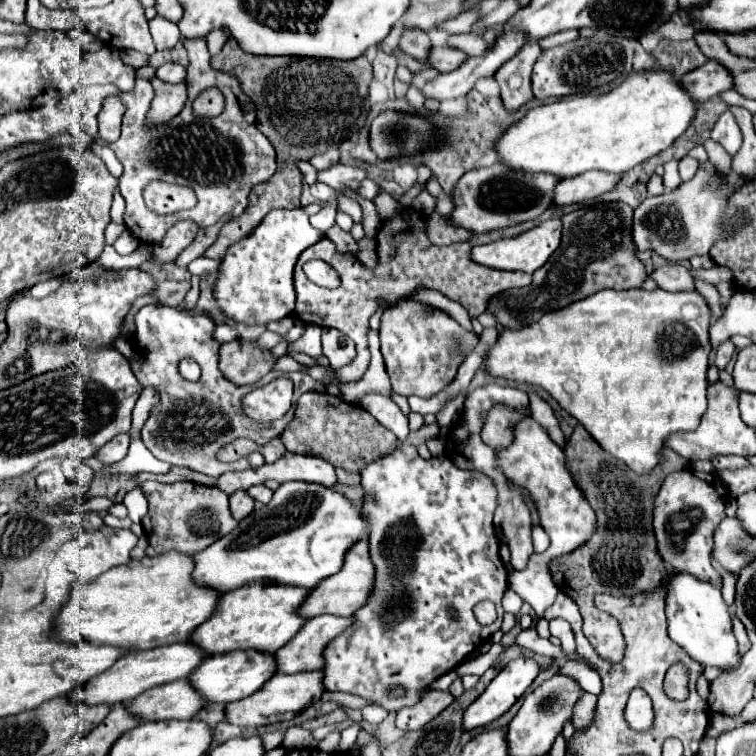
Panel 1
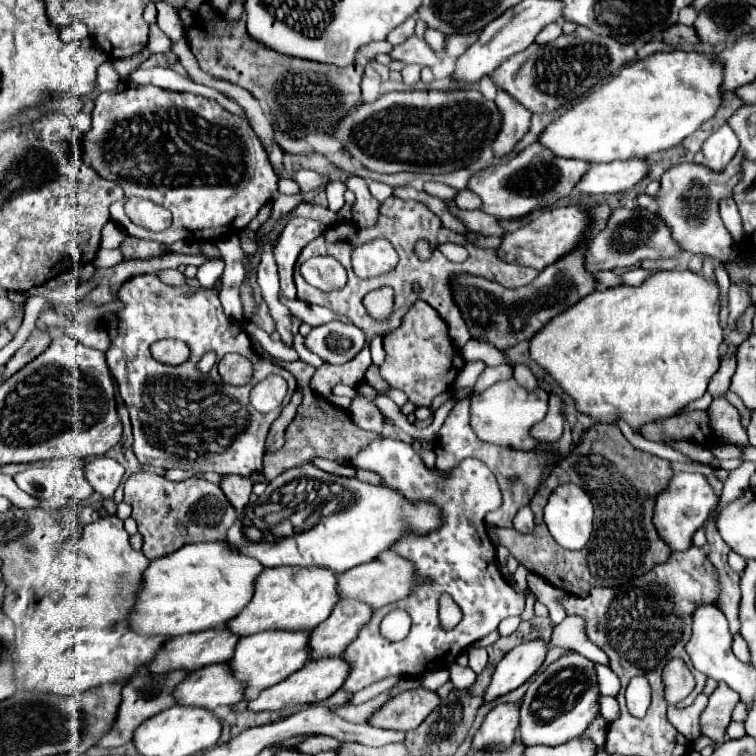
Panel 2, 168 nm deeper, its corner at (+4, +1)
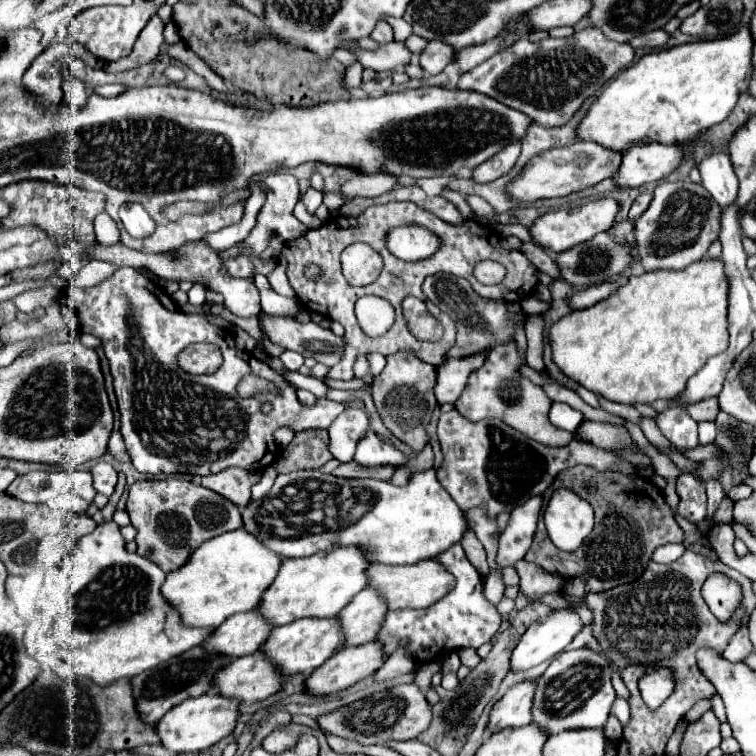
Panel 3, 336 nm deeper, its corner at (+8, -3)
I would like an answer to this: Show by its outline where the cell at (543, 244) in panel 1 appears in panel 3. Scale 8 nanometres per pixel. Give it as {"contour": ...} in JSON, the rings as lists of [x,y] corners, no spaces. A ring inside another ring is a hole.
{"contour":[[[602,198],[602,200],[594,200],[588,202],[584,206],[576,206],[576,208],[562,208],[556,212],[548,212],[540,218],[536,218],[536,222],[530,226],[530,236],[532,242],[540,248],[544,248],[548,254],[556,256],[558,252],[566,252],[586,240],[592,240],[598,232],[604,232],[608,228],[612,228],[614,224],[614,216],[618,212],[618,204],[612,198]]]}

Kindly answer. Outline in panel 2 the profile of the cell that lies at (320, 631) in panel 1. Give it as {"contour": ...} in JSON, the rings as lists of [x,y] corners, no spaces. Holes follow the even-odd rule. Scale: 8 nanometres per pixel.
{"contour":[[[340,600],[330,618],[318,624],[310,638],[310,658],[328,658],[328,656],[342,656],[344,648],[348,648],[356,638],[358,632],[370,622],[372,608],[360,600]]]}

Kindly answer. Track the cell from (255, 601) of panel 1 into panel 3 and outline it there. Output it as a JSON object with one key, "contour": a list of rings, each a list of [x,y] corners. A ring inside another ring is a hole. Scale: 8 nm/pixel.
{"contour":[[[334,548],[306,560],[282,560],[278,576],[258,604],[258,612],[270,626],[282,626],[300,618],[332,618],[366,586],[364,570],[368,566],[370,562],[358,548]]]}

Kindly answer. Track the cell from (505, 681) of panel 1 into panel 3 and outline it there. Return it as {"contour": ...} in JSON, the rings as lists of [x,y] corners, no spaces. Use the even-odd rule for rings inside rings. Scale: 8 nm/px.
{"contour":[[[570,608],[552,610],[550,616],[538,620],[534,626],[528,628],[528,632],[524,632],[522,640],[512,652],[510,670],[522,672],[546,660],[552,660],[572,642],[572,638],[580,630],[582,620],[574,610]]]}

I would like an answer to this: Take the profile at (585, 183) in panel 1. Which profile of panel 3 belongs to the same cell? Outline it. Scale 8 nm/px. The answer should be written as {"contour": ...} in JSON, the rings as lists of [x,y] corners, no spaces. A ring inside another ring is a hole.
{"contour":[[[644,144],[638,148],[630,148],[618,172],[612,176],[618,188],[638,188],[648,182],[656,182],[666,178],[672,170],[678,168],[682,160],[682,146],[666,148],[664,144]]]}

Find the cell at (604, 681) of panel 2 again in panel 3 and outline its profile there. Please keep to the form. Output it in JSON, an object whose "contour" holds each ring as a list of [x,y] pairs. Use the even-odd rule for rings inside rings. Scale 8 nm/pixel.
{"contour":[[[618,696],[618,698],[614,700],[614,704],[612,704],[612,714],[614,714],[622,724],[626,724],[626,720],[630,718],[630,706],[628,706],[628,702]]]}

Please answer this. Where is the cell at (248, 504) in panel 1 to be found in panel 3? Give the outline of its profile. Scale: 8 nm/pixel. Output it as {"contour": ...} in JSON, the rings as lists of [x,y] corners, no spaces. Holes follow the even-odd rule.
{"contour":[[[228,468],[218,474],[202,476],[200,484],[218,492],[220,496],[234,502],[238,508],[244,508],[250,502],[250,488],[262,478],[262,472],[242,470],[242,468]]]}

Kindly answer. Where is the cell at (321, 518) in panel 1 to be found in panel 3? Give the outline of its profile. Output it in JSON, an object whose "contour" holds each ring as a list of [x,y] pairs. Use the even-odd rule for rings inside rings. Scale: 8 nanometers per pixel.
{"contour":[[[434,468],[414,474],[406,486],[392,486],[382,480],[348,480],[320,470],[280,474],[264,498],[252,500],[246,508],[242,508],[242,522],[242,528],[248,534],[256,536],[268,550],[274,550],[282,558],[304,558],[338,546],[356,546],[372,564],[392,566],[434,558],[438,552],[450,548],[450,544],[460,542],[462,532],[468,526],[458,504],[444,488],[440,488]]]}

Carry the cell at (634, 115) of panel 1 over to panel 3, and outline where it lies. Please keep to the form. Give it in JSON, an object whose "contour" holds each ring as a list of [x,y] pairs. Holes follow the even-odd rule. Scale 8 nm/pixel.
{"contour":[[[748,26],[740,28],[740,32],[710,40],[710,42],[694,42],[684,46],[674,46],[668,50],[656,50],[642,56],[630,68],[622,70],[603,90],[602,94],[590,104],[586,116],[576,126],[576,140],[596,142],[612,152],[624,154],[636,144],[680,144],[684,140],[696,138],[698,132],[722,122],[738,100],[738,84],[746,80],[752,72],[752,36]]]}

